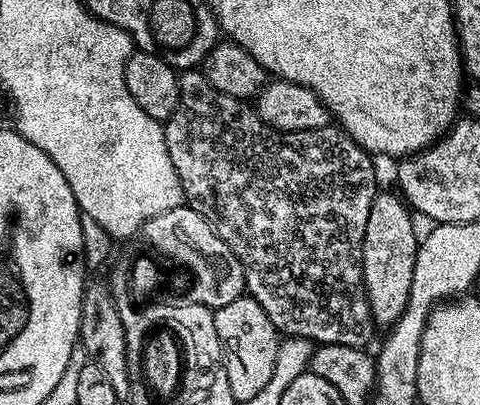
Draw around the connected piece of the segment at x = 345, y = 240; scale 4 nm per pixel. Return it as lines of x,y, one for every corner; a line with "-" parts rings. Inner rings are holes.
199,69
183,71
178,81
180,83
178,104
172,115
163,123
166,152
170,152
170,164
174,164
174,172
182,186
186,205
194,208
194,212
201,214
216,229
216,235
228,245
228,251
244,267
247,293
258,304
262,304
264,311
272,317
272,323
276,325
277,331
306,338
316,344
363,347
364,337
371,331
373,332
374,325
361,287
360,249
363,244
363,233
366,232
367,217
370,216
371,204
378,193
376,174
372,171
373,159
368,151
363,150
357,142
353,142
343,130
333,128
331,125
323,126
321,130
269,132
257,125
253,111
249,107
248,110
244,107
247,105
236,100
226,100
224,94
218,92
218,88
214,88
204,79

